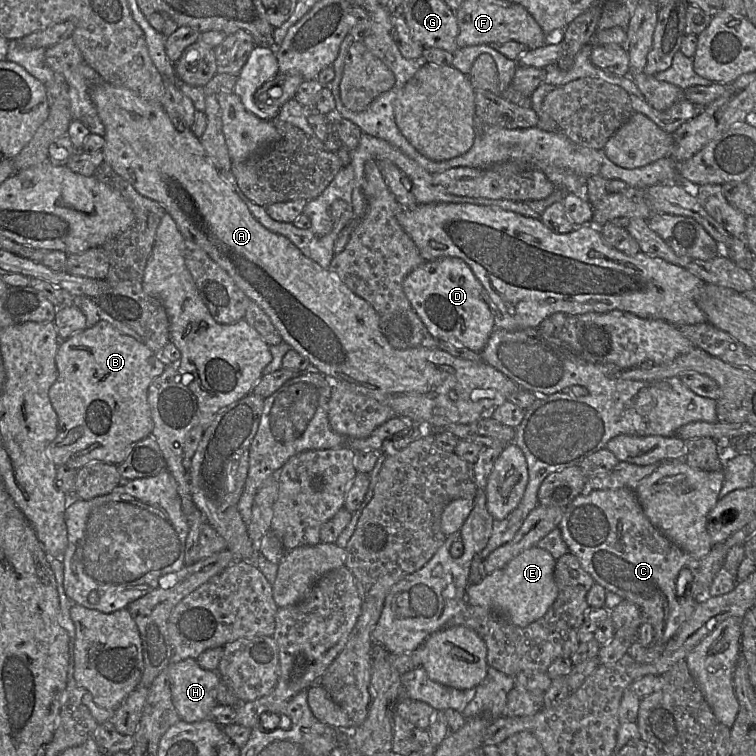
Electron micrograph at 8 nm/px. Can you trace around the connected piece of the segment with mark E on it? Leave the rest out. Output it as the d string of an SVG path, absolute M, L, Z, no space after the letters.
M542 548L524 550L503 568L489 573L479 583L468 585L467 603L491 610L518 627L526 627L543 617L557 598L555 564L553 556Z

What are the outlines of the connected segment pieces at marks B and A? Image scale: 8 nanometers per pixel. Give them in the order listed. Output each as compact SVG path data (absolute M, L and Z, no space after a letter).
M105 320L60 340L55 357L58 376L49 389L49 398L58 416L58 433L50 444L50 457L56 466L79 469L91 462L119 465L128 456L133 444L152 434L154 422L148 402L148 388L166 367L161 352L153 351L117 330Z
M104 80L91 87L90 97L105 127L105 144L101 150L104 162L108 163L117 174L131 183L138 193L159 202L166 212L172 216L182 236L198 244L222 267L230 275L236 285L268 315L280 333L282 341L290 345L300 355L306 357L310 362L310 366L316 367L320 373L332 379L332 381L353 385L359 392L391 407L397 417L408 417L413 423L425 424L430 428L441 427L451 423L468 424L483 417L491 417L494 409L507 401L510 394L522 389L515 381L485 361L472 361L455 357L440 348L414 347L396 349L392 347L380 329L379 316L373 306L352 292L345 284L337 279L329 269L323 268L312 259L306 257L285 236L274 233L260 224L251 214L247 205L239 197L232 185L221 176L221 171L213 164L200 138L196 137L191 129L184 131L177 130L162 104L146 100L128 88L115 86Z

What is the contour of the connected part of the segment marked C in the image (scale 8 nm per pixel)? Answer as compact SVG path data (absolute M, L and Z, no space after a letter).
M623 487L583 491L565 507L558 529L569 553L578 558L581 567L591 575L596 584L639 607L643 621L648 621L653 626L653 643L666 645L691 617L698 603L691 595L677 595L677 580L682 569L695 569L699 560L679 548L652 525L634 489Z

